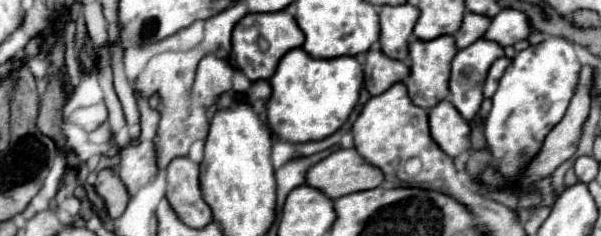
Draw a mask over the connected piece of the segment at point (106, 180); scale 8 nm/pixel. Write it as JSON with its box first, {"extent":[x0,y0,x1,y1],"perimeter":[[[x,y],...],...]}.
{"extent":[95,168,129,220],"perimeter":[[[105,168],[97,174],[97,180],[95,180],[95,190],[97,194],[103,198],[105,202],[105,208],[109,212],[109,216],[115,220],[119,218],[125,208],[127,208],[127,202],[129,202],[129,194],[125,192],[125,186],[121,184],[121,180],[113,174],[111,168]]]}

